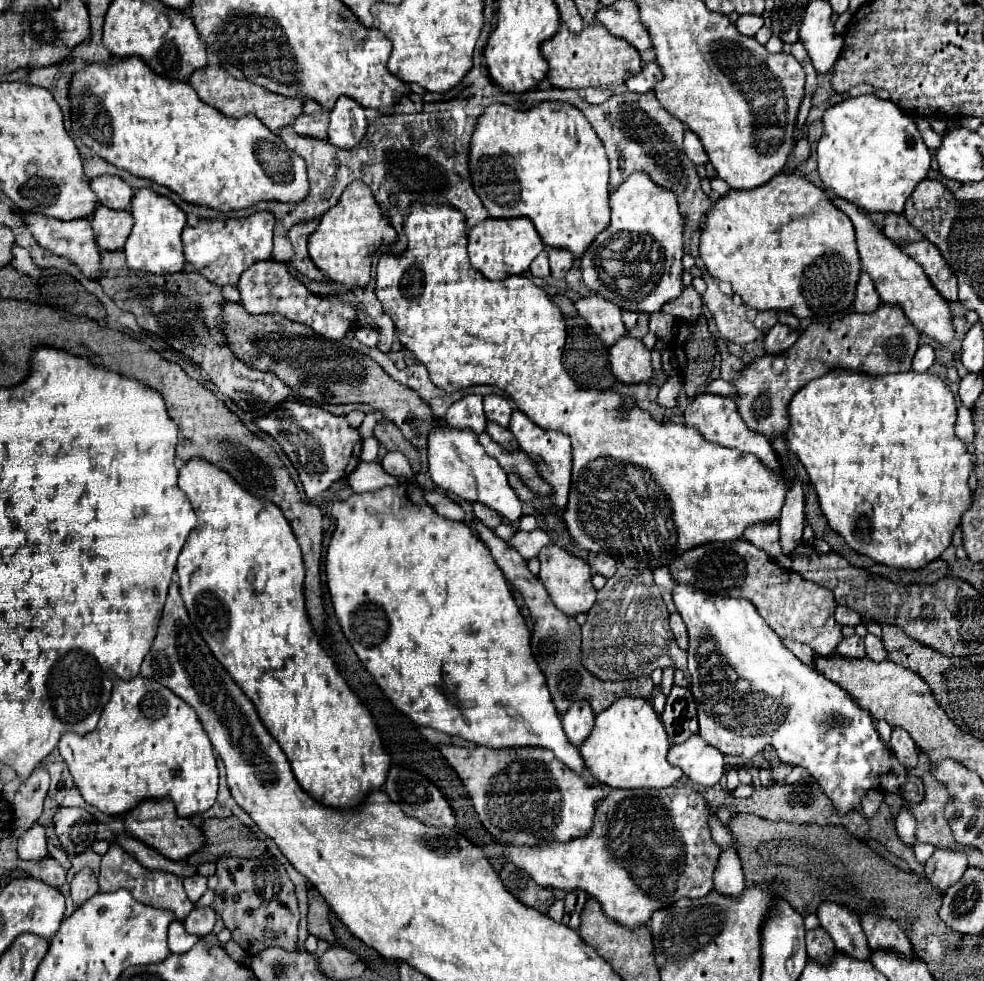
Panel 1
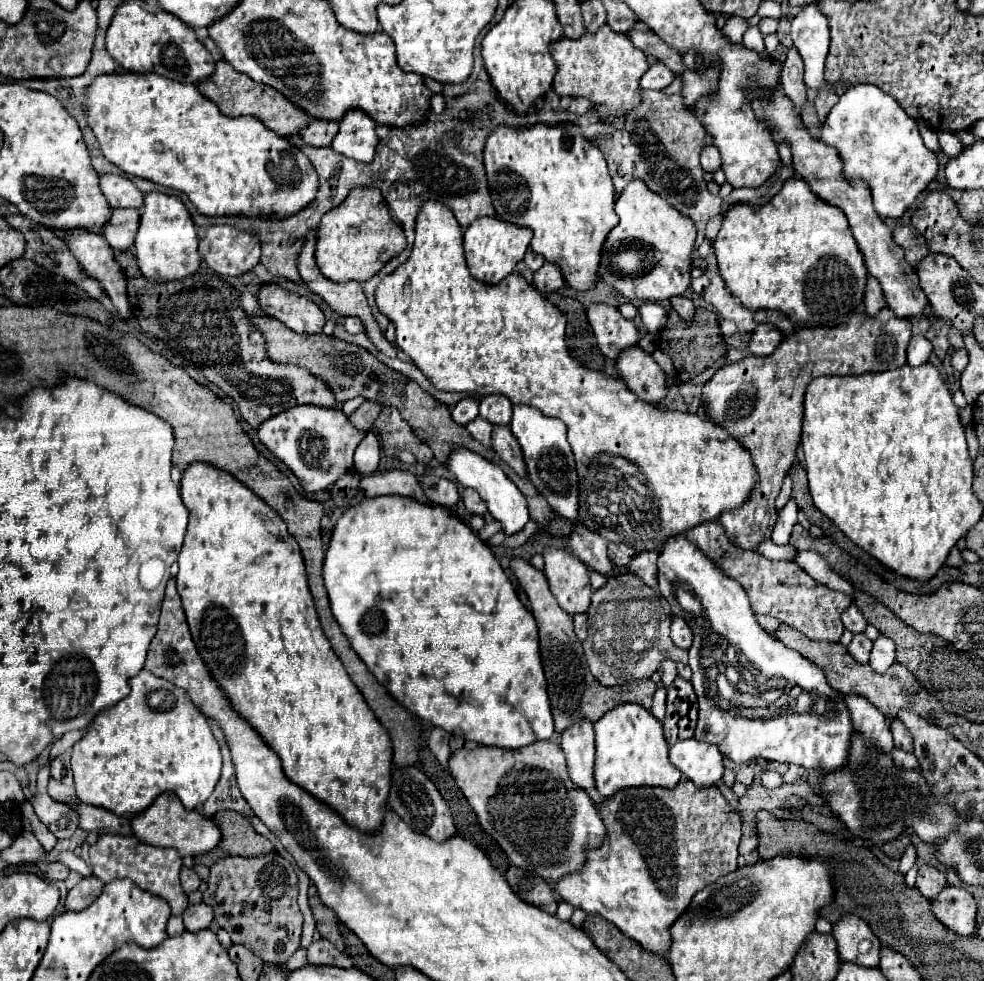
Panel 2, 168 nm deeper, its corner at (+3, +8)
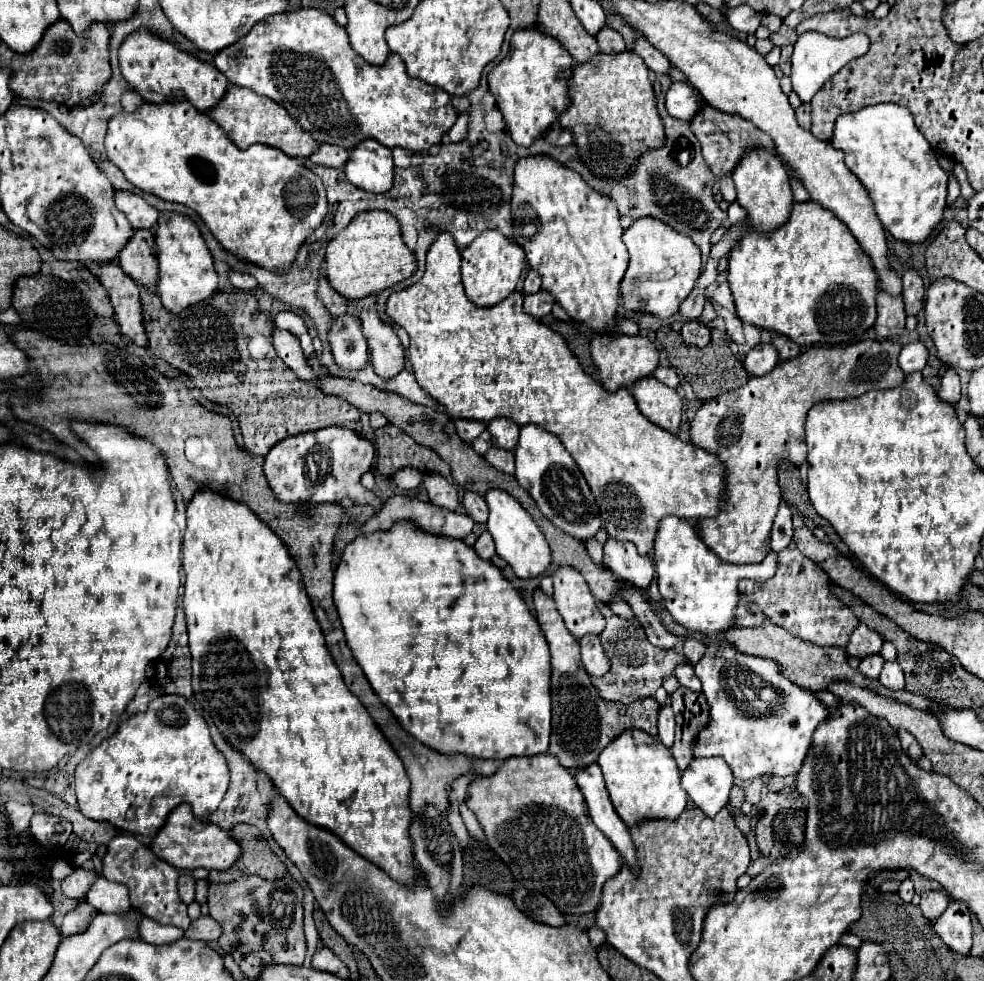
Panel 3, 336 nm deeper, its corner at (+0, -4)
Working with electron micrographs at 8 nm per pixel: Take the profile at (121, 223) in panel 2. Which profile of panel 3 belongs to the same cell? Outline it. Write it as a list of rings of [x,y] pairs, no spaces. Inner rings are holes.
[[[137,229],[133,239],[121,251],[119,265],[139,285],[155,289],[159,279],[159,263],[155,253],[155,235],[147,229]]]

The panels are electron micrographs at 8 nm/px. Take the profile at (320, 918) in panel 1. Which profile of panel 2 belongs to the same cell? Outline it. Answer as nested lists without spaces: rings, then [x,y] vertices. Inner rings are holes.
[[[310,885],[310,891],[308,891],[308,897],[310,897],[310,907],[312,907],[312,913],[314,913],[314,921],[316,921],[316,929],[318,933],[328,939],[330,943],[334,943],[340,951],[344,951],[344,943],[342,943],[342,935],[338,931],[338,925],[336,925],[336,913],[330,911],[318,897],[318,891],[314,885]]]

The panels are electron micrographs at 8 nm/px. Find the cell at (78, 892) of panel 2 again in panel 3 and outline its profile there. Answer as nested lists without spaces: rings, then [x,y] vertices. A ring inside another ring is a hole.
[[[81,901],[71,913],[65,915],[63,925],[61,925],[61,937],[71,937],[75,933],[83,933],[89,927],[93,915],[95,915],[95,909],[87,901]]]

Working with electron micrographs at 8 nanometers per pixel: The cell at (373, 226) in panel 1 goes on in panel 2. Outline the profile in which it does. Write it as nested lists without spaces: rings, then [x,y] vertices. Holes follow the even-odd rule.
[[[358,187],[348,193],[342,205],[332,207],[318,225],[316,265],[324,277],[346,283],[366,281],[378,273],[384,263],[406,247],[402,227],[388,215],[386,201],[376,187]]]

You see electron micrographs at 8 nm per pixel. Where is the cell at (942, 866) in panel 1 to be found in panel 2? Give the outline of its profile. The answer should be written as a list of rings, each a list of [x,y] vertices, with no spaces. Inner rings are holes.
[[[922,863],[918,869],[916,887],[920,889],[920,893],[924,897],[928,897],[932,901],[946,887],[946,871],[940,871],[928,863]]]

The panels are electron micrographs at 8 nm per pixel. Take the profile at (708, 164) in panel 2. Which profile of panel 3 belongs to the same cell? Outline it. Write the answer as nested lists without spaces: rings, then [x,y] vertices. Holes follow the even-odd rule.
[[[723,177],[723,181],[719,181],[719,187],[721,187],[721,195],[727,203],[733,203],[735,201],[735,185],[733,185],[733,179],[731,177]]]

